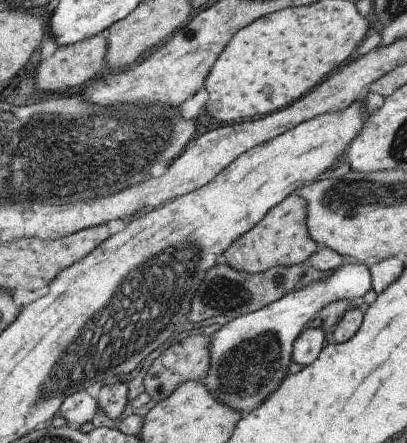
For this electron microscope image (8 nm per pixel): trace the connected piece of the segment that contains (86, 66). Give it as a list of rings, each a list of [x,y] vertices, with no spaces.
[[[105,32],[98,33],[94,37],[83,39],[75,44],[58,46],[52,57],[39,63],[37,67],[37,87],[49,92],[67,92],[69,89],[81,87],[83,83],[98,78],[106,71],[106,54],[108,49],[108,37]]]

